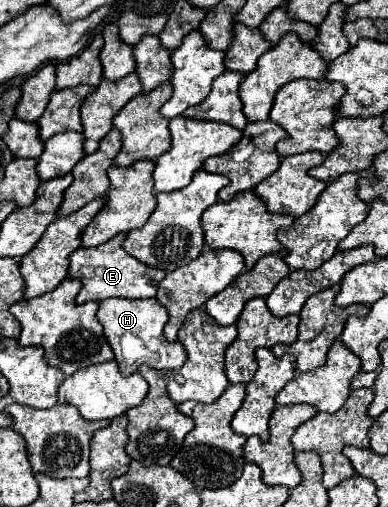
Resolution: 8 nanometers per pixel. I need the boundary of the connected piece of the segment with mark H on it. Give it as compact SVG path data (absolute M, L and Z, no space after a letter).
M109 298L99 304L99 322L105 328L105 338L115 352L115 360L123 376L133 374L139 366L149 364L157 370L177 370L185 364L185 348L181 342L169 342L163 336L163 326L167 324L167 308L157 302L157 298L147 300L123 300Z

